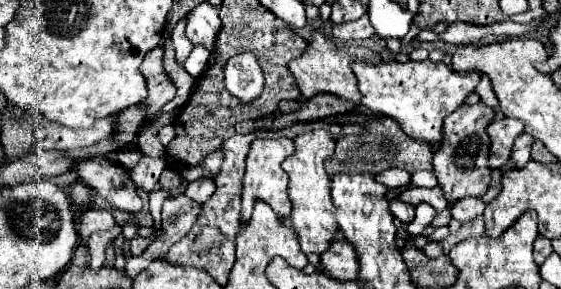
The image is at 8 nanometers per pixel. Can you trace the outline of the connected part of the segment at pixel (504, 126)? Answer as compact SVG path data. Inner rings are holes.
M495 118L495 122L491 122L487 126L487 134L491 138L491 146L489 146L489 168L503 168L507 164L507 160L511 158L511 148L515 138L523 132L523 122L515 120L515 118Z

